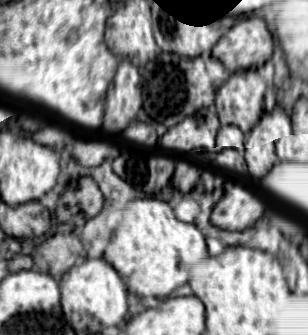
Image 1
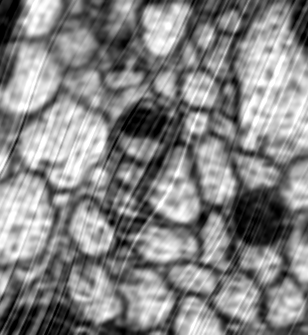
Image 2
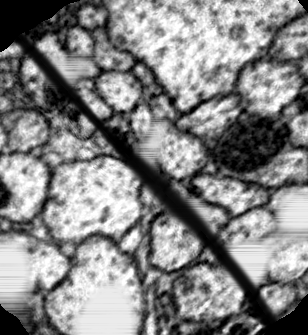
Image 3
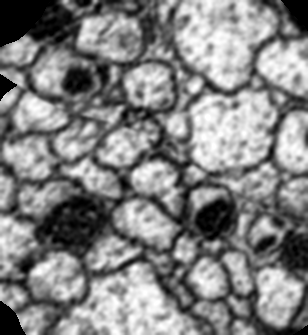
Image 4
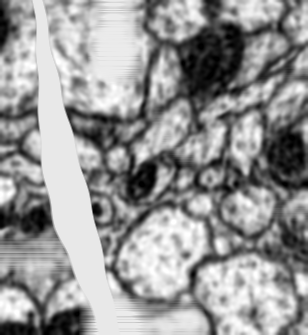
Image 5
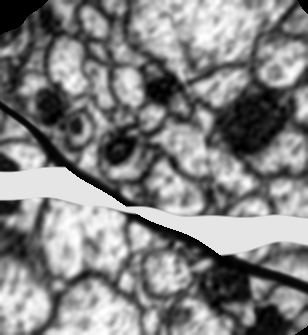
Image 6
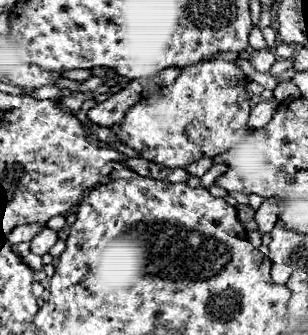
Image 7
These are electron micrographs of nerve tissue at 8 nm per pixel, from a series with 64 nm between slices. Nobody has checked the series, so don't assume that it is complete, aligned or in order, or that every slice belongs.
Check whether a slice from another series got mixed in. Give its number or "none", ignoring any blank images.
7

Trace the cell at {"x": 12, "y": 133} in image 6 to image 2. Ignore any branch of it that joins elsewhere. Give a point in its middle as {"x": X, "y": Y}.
{"x": 72, "y": 41}

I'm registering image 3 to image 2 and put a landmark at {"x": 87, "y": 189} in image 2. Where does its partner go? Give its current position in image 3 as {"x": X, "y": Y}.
{"x": 152, "y": 207}

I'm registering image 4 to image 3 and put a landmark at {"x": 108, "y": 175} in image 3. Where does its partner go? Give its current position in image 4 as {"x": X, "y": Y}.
{"x": 215, "y": 155}

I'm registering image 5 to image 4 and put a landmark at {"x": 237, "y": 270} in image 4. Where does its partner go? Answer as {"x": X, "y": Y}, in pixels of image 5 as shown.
{"x": 31, "y": 169}

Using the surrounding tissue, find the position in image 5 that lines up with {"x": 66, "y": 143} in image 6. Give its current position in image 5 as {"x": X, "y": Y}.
{"x": 104, "y": 226}

